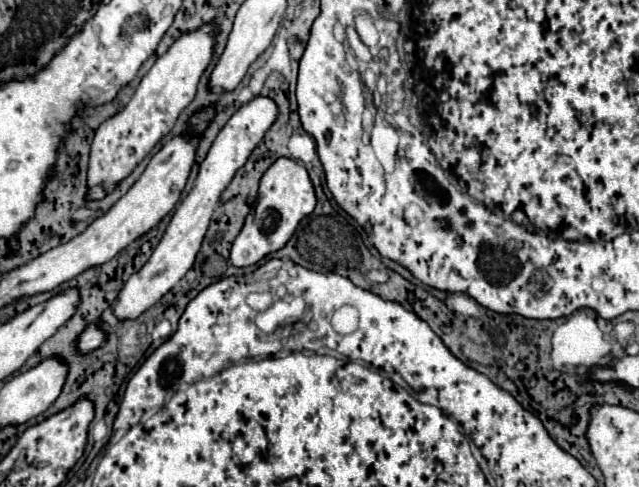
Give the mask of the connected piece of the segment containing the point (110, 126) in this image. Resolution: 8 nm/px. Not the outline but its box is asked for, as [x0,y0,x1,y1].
[87,25,215,201]

